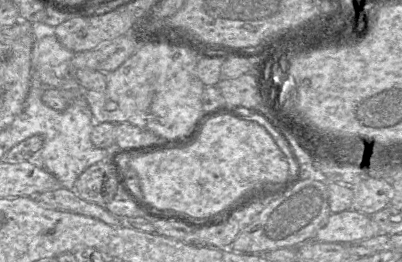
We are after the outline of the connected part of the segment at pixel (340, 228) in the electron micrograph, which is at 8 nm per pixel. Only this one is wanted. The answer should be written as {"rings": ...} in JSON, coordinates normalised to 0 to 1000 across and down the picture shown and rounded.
{"rings":[[[868,798],[823,813],[776,916],[858,927],[925,908],[940,893],[940,863],[918,821]]]}

